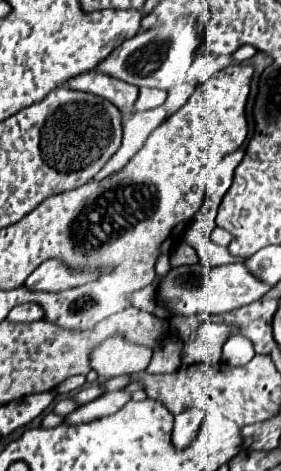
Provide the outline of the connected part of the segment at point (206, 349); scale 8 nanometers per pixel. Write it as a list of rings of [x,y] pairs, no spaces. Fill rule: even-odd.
[[[207,323],[197,329],[197,337],[185,343],[185,363],[217,363],[221,359],[221,347],[229,337],[229,327],[221,327],[217,323]]]

